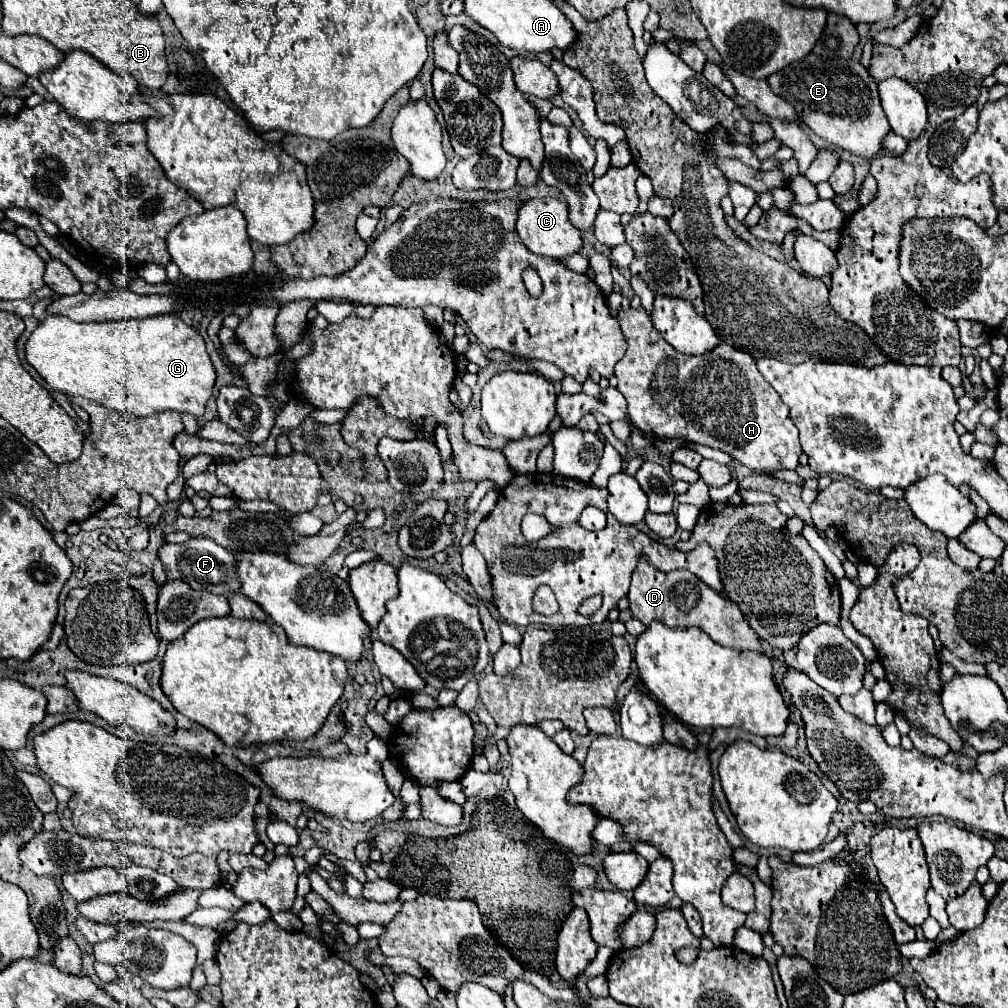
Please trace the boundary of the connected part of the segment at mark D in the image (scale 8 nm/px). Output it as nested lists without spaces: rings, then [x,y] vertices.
[[[643,558],[633,572],[627,598],[629,598],[629,610],[633,612],[633,618],[641,620],[645,626],[649,626],[653,620],[659,620],[671,628],[697,626],[703,632],[707,632],[713,642],[721,646],[761,652],[761,644],[755,630],[751,630],[747,618],[743,618],[735,602],[723,598],[719,592],[709,588],[703,580],[699,580],[689,570],[675,570],[671,574],[663,574]]]

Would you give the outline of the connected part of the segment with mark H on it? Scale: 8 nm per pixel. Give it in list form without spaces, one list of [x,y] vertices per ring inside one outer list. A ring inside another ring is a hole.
[[[619,308],[615,318],[629,344],[625,358],[615,366],[615,376],[619,380],[617,388],[629,404],[629,420],[633,422],[633,426],[637,426],[643,434],[651,434],[657,438],[685,438],[717,448],[731,454],[737,462],[755,472],[797,468],[799,456],[803,454],[797,428],[789,418],[787,406],[773,390],[773,386],[767,384],[751,354],[729,344],[719,344],[715,350],[709,350],[703,356],[679,354],[673,346],[667,346],[667,342],[659,338],[659,332],[655,332],[655,326],[651,326],[645,308]]]

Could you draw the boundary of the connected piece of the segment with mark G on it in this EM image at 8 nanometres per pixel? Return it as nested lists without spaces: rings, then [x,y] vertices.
[[[49,314],[29,336],[25,354],[27,362],[47,380],[53,390],[95,400],[107,408],[127,414],[157,414],[165,410],[177,410],[199,418],[205,412],[205,404],[211,398],[215,384],[215,370],[205,352],[203,338],[195,328],[187,326],[175,314],[111,322],[75,322],[63,314]]]

